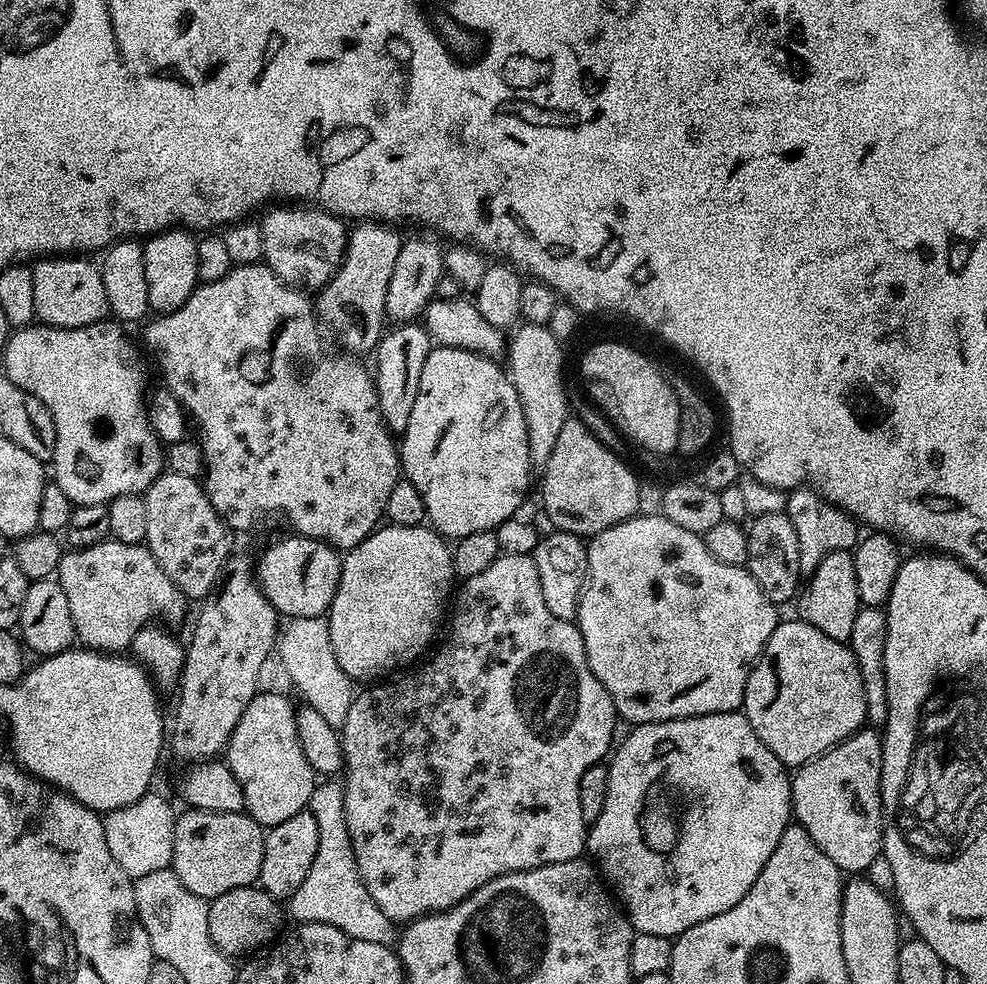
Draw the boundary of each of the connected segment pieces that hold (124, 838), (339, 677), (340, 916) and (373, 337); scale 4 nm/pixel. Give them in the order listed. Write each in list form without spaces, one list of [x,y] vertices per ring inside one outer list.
[[[149,794],[130,806],[122,806],[118,810],[107,813],[103,817],[106,830],[106,846],[110,846],[110,854],[114,854],[114,862],[122,866],[126,875],[133,878],[142,874],[154,874],[154,870],[162,870],[172,863],[174,850],[174,826],[177,813],[160,796]]]
[[[324,616],[314,618],[292,618],[283,625],[278,636],[278,656],[280,664],[288,675],[288,680],[304,695],[303,703],[309,708],[318,710],[326,722],[334,726],[342,726],[346,722],[346,714],[350,714],[350,706],[354,695],[354,682],[338,666],[338,658],[334,658],[334,646],[330,642],[330,626]]]
[[[332,778],[317,783],[307,811],[311,812],[318,826],[318,848],[306,878],[286,900],[286,908],[289,913],[292,911],[293,921],[334,926],[355,940],[391,945],[394,940],[393,921],[388,920],[386,914],[378,910],[374,898],[370,898],[370,890],[366,890],[356,865],[350,830],[346,826],[343,783]]]
[[[384,222],[357,223],[349,231],[348,249],[339,270],[333,274],[330,283],[319,289],[317,296],[320,297],[314,300],[316,314],[321,321],[356,320],[356,324],[348,324],[344,328],[344,340],[349,344],[345,345],[356,354],[371,353],[386,328],[386,286],[390,286],[390,274],[394,274],[394,262],[402,243],[402,236],[392,228],[395,227]]]

